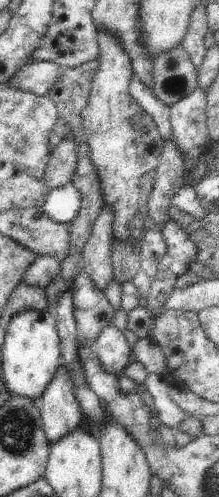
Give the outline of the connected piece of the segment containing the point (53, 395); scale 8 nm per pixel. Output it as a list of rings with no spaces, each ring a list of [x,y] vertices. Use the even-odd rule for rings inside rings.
[[[59,366],[53,380],[40,397],[40,416],[49,445],[80,427],[83,419],[81,406],[75,396],[73,380],[65,366]]]

